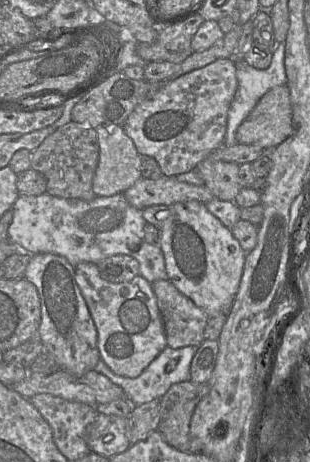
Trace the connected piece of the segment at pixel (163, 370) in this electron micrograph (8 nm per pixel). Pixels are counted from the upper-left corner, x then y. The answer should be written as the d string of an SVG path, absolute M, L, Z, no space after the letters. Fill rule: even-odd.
M166 346L162 352L136 378L128 378L115 374L101 359L94 367L94 370L105 375L114 384L121 387L125 393L126 399L133 406L137 406L150 402L154 399L160 399L175 383L190 381L190 364L196 351L197 347L195 346L186 346L177 349Z

